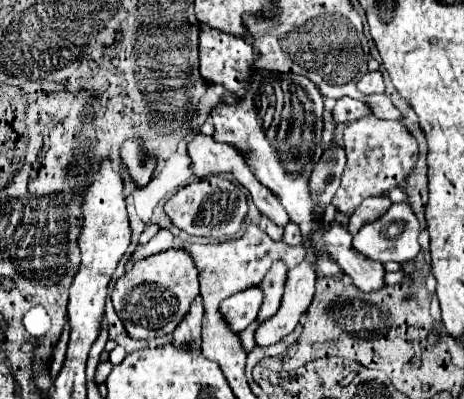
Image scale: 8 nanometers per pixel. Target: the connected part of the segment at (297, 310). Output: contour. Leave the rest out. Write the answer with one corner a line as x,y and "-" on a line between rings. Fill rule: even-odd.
303,241
301,245
305,247
307,255
297,267
289,269
281,307
271,319
267,319
257,329
257,333
255,333
257,345
273,345
273,343
281,341
285,335
289,335
295,329
301,313
305,313
305,309
309,307
309,303
313,299
313,293
315,293
313,261
317,261
317,257
315,257
311,241

